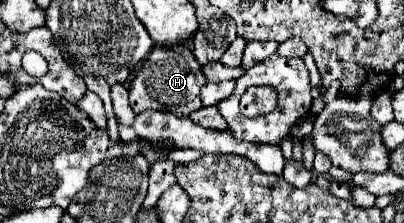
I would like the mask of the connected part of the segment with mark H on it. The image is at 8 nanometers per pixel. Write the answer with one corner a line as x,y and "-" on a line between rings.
154,48
130,84
132,110
136,114
144,110
164,110
174,116
188,116
190,112
202,108
200,88
204,82
206,80
192,54
192,48

